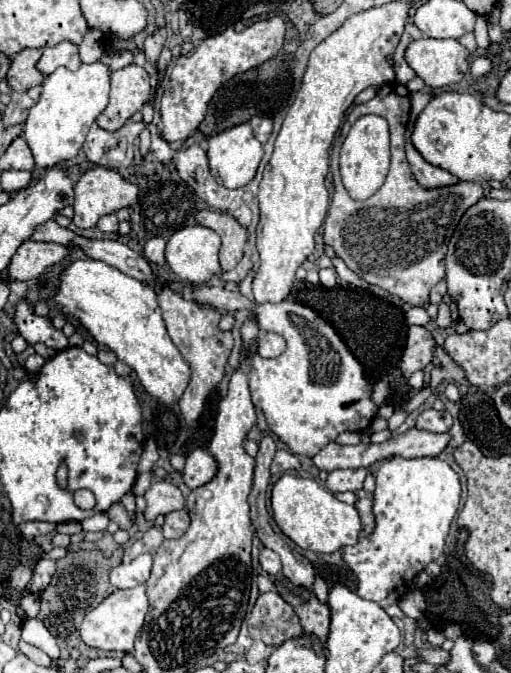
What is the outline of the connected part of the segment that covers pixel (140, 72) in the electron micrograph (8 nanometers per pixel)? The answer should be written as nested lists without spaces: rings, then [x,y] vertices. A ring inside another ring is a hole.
[[[128,65],[110,73],[110,103],[98,115],[96,123],[106,131],[120,129],[142,105],[150,99],[152,87],[148,83],[148,73],[144,67]]]

